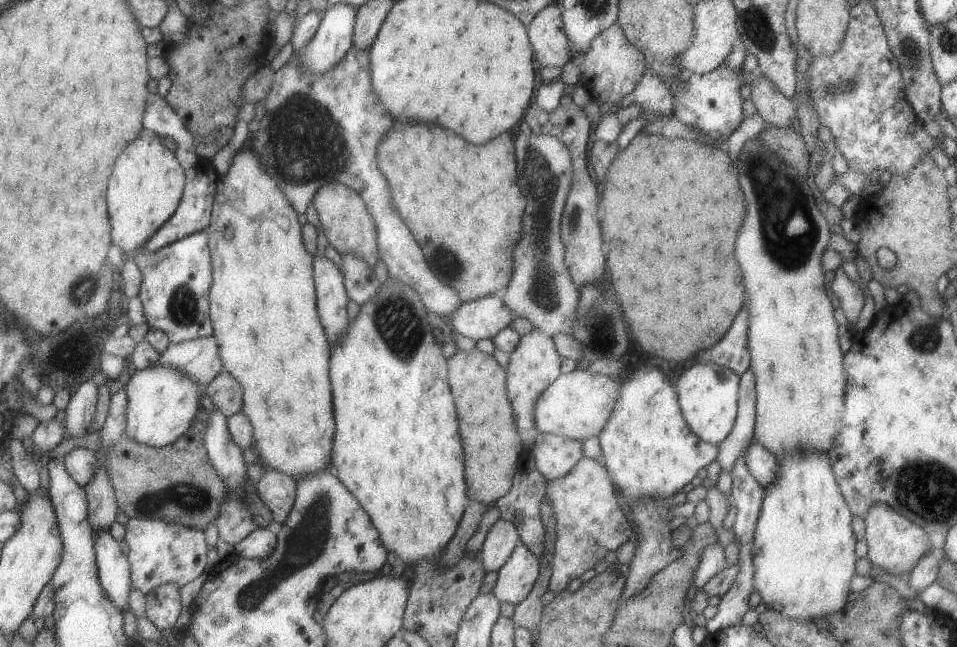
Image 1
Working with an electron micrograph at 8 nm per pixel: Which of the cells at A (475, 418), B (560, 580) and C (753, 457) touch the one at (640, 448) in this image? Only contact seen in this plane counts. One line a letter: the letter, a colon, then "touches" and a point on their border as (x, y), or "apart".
A: apart
B: touches (609, 477)
C: apart

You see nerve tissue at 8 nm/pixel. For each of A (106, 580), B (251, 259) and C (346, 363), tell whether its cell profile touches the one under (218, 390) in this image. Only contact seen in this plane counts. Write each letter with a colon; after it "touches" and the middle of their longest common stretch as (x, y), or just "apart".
A: apart
B: touches (238, 383)
C: apart

